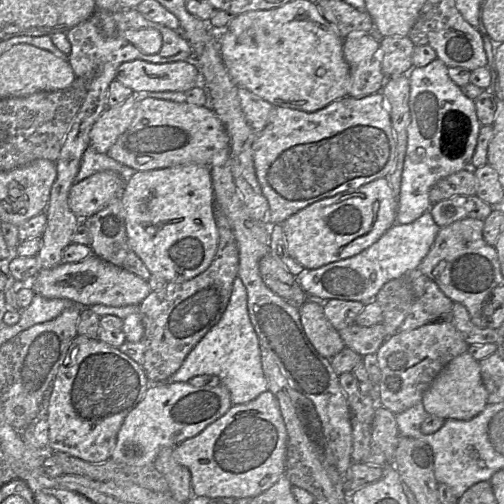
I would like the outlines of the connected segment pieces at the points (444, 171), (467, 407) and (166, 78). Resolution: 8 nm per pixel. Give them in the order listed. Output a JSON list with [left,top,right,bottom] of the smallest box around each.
[[397,58,481,224],[422,352,487,420],[115,60,200,92]]

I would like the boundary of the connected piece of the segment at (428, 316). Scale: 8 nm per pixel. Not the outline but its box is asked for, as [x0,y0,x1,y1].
[399,280,454,331]

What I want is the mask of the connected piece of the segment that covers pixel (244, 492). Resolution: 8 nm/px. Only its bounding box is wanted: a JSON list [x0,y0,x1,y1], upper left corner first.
[173,390,288,498]

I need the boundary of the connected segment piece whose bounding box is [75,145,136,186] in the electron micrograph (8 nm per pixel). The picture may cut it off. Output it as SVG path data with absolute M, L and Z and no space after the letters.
M89 145L82 156L75 182L79 182L96 172L105 170L118 172L124 180L124 186L130 177L136 172L135 169L117 162L109 157L106 153L96 152L94 148Z

